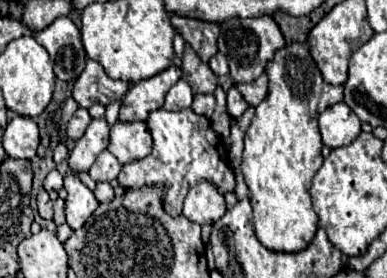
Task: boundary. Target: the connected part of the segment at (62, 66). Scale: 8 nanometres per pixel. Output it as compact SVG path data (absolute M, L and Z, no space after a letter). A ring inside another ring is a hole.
M58 17L46 29L34 33L34 39L50 53L54 73L58 79L62 81L76 79L74 61L82 53L82 43L80 33L70 17Z

